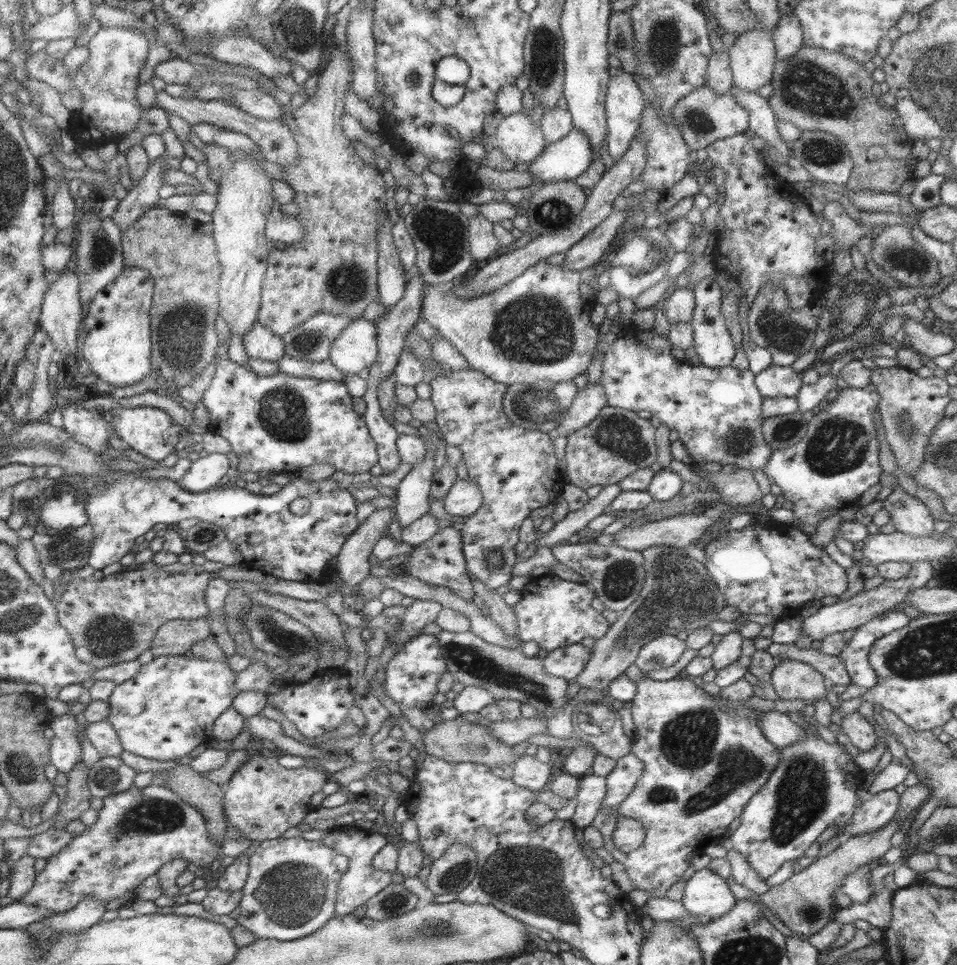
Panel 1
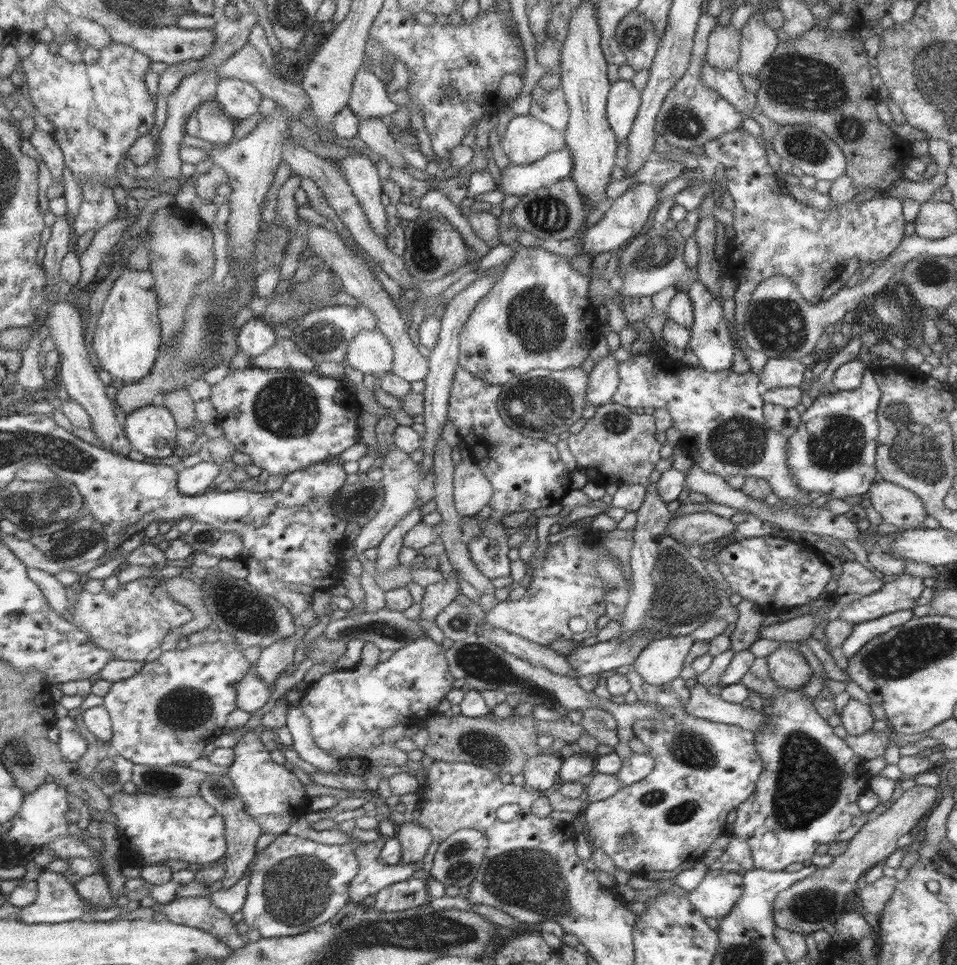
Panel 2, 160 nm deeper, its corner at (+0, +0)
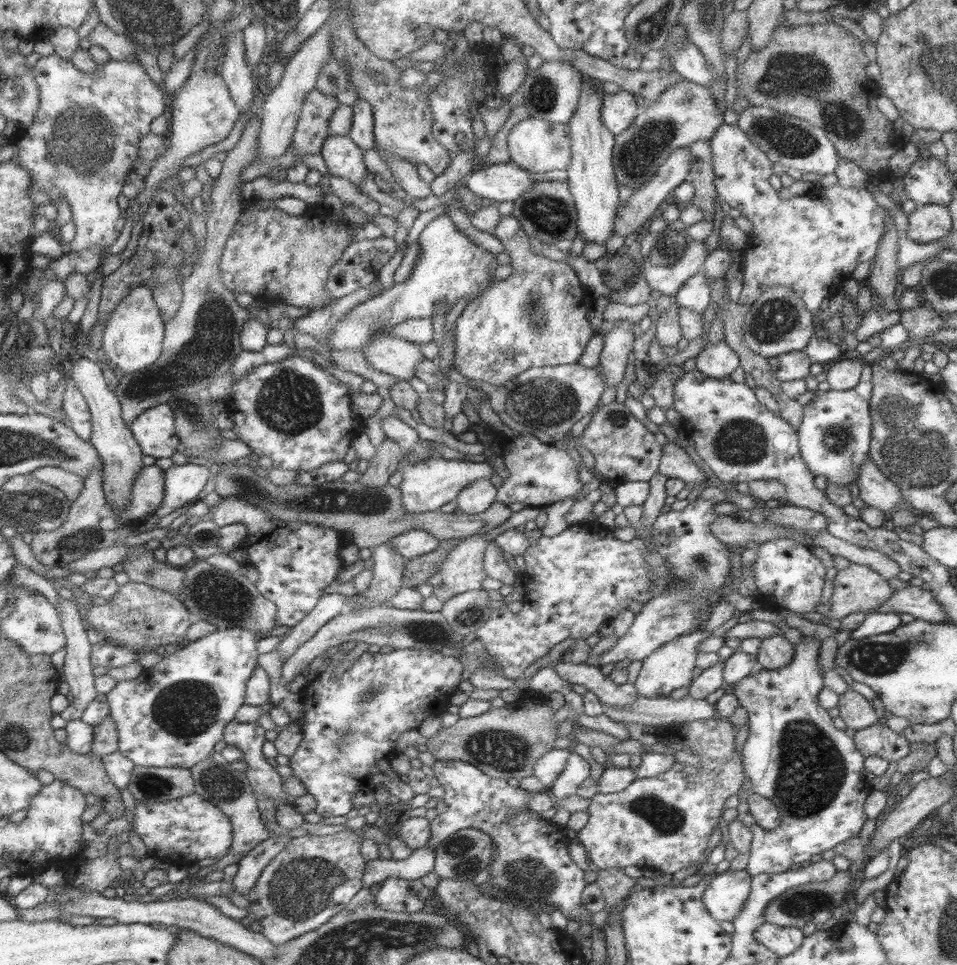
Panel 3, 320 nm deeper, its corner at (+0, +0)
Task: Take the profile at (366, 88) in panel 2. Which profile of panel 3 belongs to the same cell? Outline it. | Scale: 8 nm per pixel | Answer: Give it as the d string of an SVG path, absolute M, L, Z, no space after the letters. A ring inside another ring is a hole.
M357 98L352 106L352 121L346 135L363 152L374 148L372 120L372 108L368 105L368 102Z

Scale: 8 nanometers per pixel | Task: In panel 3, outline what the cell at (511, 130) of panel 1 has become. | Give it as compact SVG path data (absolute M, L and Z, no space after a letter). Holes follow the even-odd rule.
M531 118L515 123L506 136L510 161L528 172L566 170L571 160L570 138L566 123L552 123L541 118Z

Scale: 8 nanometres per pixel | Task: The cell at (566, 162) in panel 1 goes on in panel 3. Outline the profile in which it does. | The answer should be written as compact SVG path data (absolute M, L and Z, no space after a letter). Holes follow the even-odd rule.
M514 162L490 164L479 169L476 167L464 176L465 186L487 203L514 201L531 185L528 170L519 168Z

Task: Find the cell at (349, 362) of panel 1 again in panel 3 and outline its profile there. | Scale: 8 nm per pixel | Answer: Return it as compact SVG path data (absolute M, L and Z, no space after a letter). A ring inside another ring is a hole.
M382 334L363 346L361 356L375 368L399 380L411 380L416 366L424 359L419 345Z

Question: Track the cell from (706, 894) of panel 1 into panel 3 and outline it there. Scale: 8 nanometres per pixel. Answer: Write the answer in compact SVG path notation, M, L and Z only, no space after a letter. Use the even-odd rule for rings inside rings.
M727 869L709 880L702 903L707 912L721 922L732 922L741 912L749 895L751 876L743 870Z

